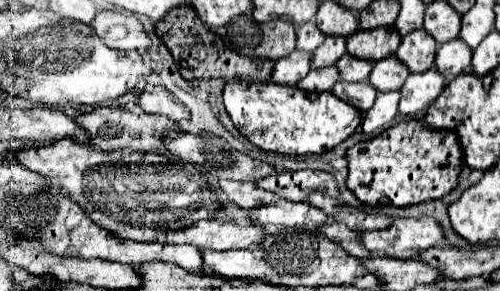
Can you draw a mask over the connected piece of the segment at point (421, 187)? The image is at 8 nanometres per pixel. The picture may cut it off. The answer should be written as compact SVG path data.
M402 121L348 149L348 189L366 205L416 205L448 195L460 179L462 147L454 131L432 129L422 121Z

